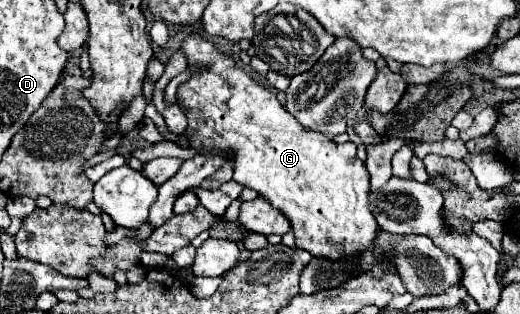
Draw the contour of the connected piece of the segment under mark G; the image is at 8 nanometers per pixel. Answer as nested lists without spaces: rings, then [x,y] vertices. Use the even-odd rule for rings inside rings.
[[[191,31],[181,43],[181,51],[187,57],[187,67],[193,69],[191,77],[177,89],[177,105],[187,117],[185,137],[189,147],[203,155],[227,155],[235,169],[233,179],[243,187],[255,189],[279,209],[291,221],[297,247],[309,251],[313,257],[343,259],[353,257],[359,249],[371,247],[377,233],[377,221],[369,211],[369,173],[357,157],[357,145],[351,141],[339,145],[321,133],[303,129],[277,101],[273,91],[257,83],[227,53],[223,53],[215,41],[207,39],[203,31]]]

